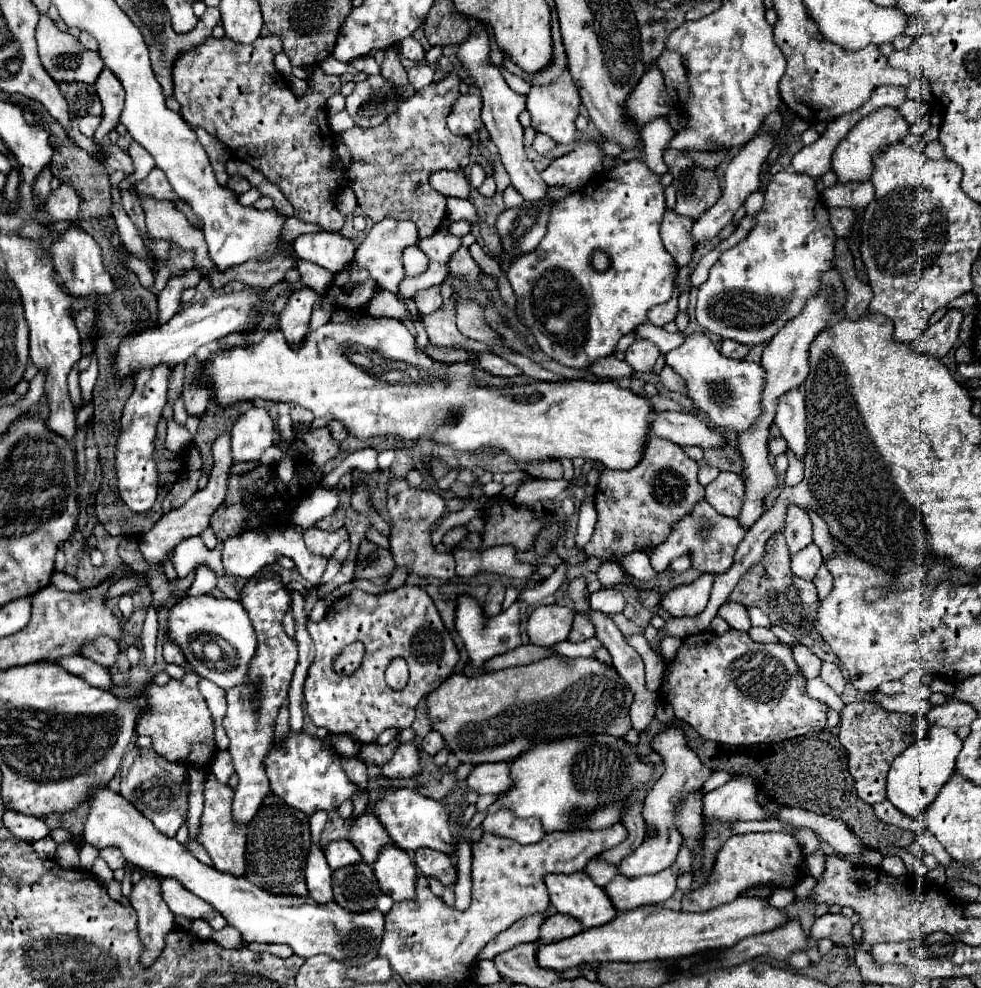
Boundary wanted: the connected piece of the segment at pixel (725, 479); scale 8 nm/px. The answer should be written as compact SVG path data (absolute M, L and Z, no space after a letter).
M722 471L710 485L704 497L720 515L738 517L744 503L744 481L740 475Z

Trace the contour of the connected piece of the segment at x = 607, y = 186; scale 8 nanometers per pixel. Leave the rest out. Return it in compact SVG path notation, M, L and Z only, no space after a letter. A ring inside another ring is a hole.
M632 159L630 163L598 173L582 189L554 205L544 239L534 251L520 255L508 269L508 281L516 293L516 315L534 333L540 349L548 357L566 367L588 369L596 357L612 355L620 337L646 323L650 307L672 299L678 265L658 235L664 209L666 199L660 177L642 159ZM594 251L608 255L610 265L606 271L598 271L592 265Z

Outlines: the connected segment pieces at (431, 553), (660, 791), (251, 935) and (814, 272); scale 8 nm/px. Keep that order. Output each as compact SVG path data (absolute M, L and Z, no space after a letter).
M404 479L392 481L388 487L388 511L390 511L390 545L396 567L408 567L410 575L432 575L438 579L454 577L454 557L450 553L438 553L430 541L432 523L444 513L444 499L430 497L430 491L412 489Z
M666 729L664 733L656 735L652 741L652 747L664 757L666 771L654 783L650 793L646 795L644 809L642 809L646 829L652 829L652 831L646 831L646 839L642 841L642 845L632 855L624 857L618 865L618 871L626 877L640 877L640 875L658 873L674 863L678 849L682 847L682 841L684 841L684 835L678 831L678 825L676 825L678 805L686 799L686 795L700 791L704 781L712 775L712 771L700 763L696 753L686 747L686 739L678 729Z
M98 789L98 793L94 793L94 797L90 797L92 809L90 815L86 819L86 829L84 829L84 843L96 847L96 849L104 849L104 847L118 847L122 851L122 855L126 857L126 861L146 873L154 873L158 877L172 877L176 881L180 881L188 891L192 891L194 895L198 895L200 899L204 899L206 903L210 903L218 913L222 913L222 917L228 921L228 925L232 925L234 929L238 929L242 933L242 939L246 943L250 941L258 941L258 943L284 943L290 945L292 951L298 957L314 957L314 955L330 955L336 961L344 961L344 959L352 959L356 965L364 965L368 961L372 961L378 953L378 945L382 941L384 935L384 915L378 909L372 911L364 911L364 913L350 913L346 909L342 909L338 903L316 903L312 897L298 897L298 895L274 895L268 893L260 887L256 887L254 883L246 881L246 877L234 877L230 873L222 873L214 867L208 867L204 863L200 863L184 845L180 845L176 839L164 835L162 831L158 831L152 821L148 817L144 817L130 801L126 801L120 793L106 789Z
M780 171L772 177L764 197L764 207L756 213L756 227L746 239L720 255L710 269L710 277L698 287L696 301L696 321L704 331L744 345L770 341L770 337L774 337L774 333L778 333L790 317L798 315L806 297L818 289L818 273L826 271L834 259L836 235L830 227L828 211L814 187L812 177L796 171Z

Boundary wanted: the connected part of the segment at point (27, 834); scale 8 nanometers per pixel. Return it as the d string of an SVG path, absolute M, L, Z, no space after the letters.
M6 811L4 813L4 827L18 839L24 839L28 843L34 843L42 837L48 837L50 829L46 827L46 823L38 817L26 817L14 811Z

